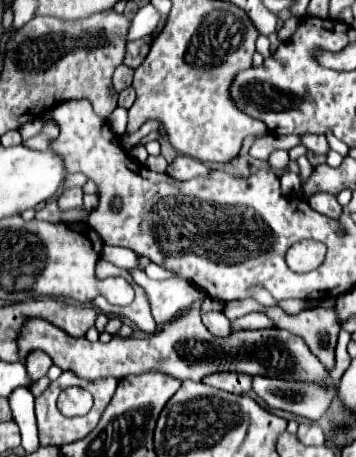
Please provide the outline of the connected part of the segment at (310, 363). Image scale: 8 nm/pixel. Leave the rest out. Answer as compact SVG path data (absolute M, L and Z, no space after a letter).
M202 300L193 303L191 307L183 309L179 317L169 321L159 333L151 339L133 339L133 337L113 337L109 343L91 343L85 337L71 337L65 335L59 327L45 323L43 319L29 319L25 323L25 331L19 335L21 347L21 361L35 349L45 351L53 363L63 371L73 371L83 379L101 379L101 377L125 377L137 375L145 371L161 371L169 373L177 379L191 379L203 381L203 377L213 373L247 373L247 375L263 375L271 379L285 379L285 381L303 381L315 383L323 389L333 389L335 381L329 377L327 369L319 363L319 359L309 351L305 341L285 329L257 329L257 331L231 331L229 337L213 337L205 325L201 323L200 307Z

